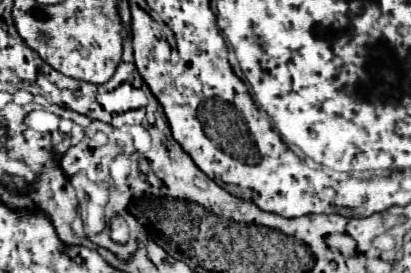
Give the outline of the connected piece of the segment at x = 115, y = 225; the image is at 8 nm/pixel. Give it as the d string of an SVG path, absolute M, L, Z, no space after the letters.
M113 216L109 222L109 232L115 242L127 242L129 240L129 228L123 216Z

